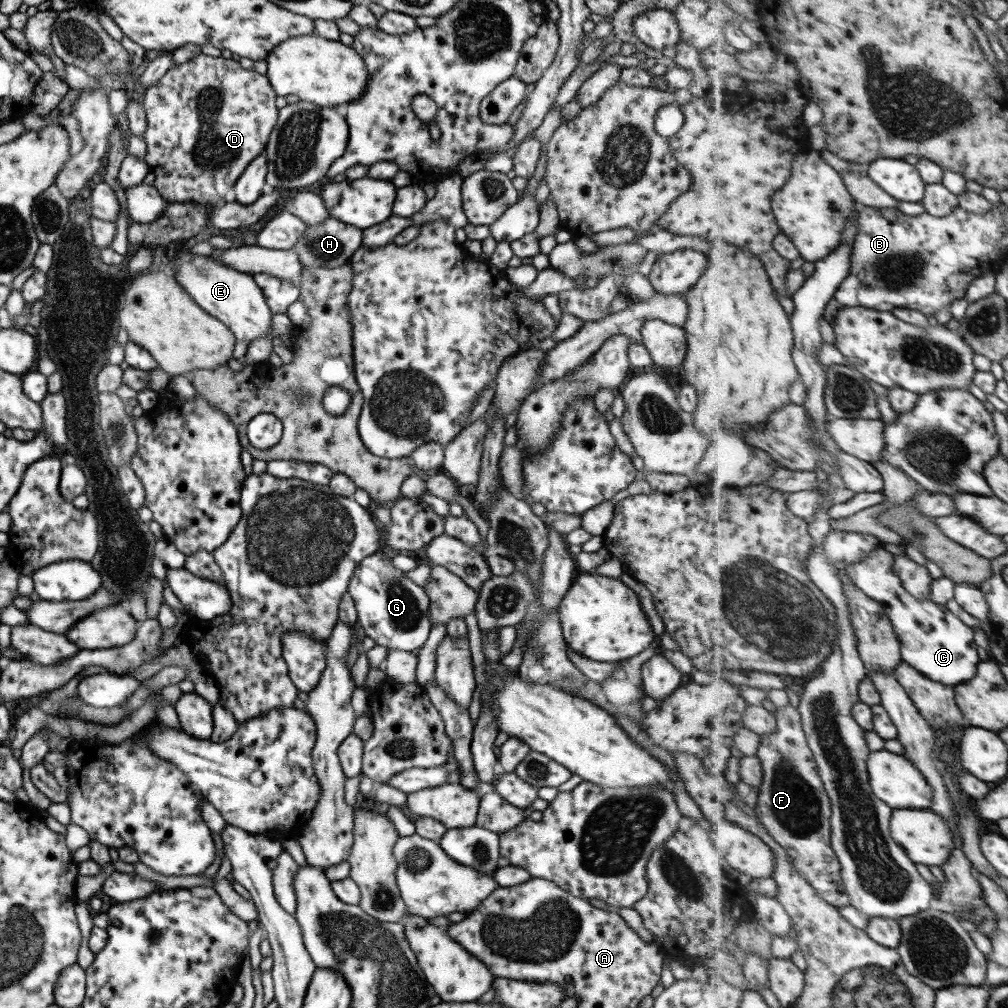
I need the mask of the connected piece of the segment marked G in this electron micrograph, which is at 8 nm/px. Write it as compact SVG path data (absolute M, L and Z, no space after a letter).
M383 551L366 556L357 564L346 591L354 602L356 622L362 627L364 636L369 636L375 645L411 652L424 644L431 628L429 598L422 587L393 568Z

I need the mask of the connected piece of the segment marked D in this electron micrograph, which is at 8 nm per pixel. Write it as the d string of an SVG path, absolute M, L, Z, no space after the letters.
M202 53L187 60L187 62L183 62L183 64L173 65L153 86L145 88L143 91L143 100L141 100L147 122L147 129L142 134L142 139L146 144L146 150L143 152L145 156L143 160L147 163L151 174L154 176L152 185L156 188L159 196L167 204L195 202L195 204L213 207L228 201L231 195L231 188L237 178L239 178L241 172L245 170L245 166L257 158L257 156L264 153L267 138L272 132L278 114L277 106L275 106L275 97L275 92L273 92L265 75L257 74L253 69L245 70L245 68L241 68L238 62L235 62L231 58L225 59L221 56L213 57L203 55Z

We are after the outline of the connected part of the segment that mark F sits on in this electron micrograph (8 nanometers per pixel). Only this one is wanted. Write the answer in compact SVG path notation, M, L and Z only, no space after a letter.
M779 707L777 733L764 734L756 755L763 767L763 785L755 812L774 839L788 850L795 869L833 906L846 907L852 899L846 890L840 857L832 847L832 802L809 747L799 707Z

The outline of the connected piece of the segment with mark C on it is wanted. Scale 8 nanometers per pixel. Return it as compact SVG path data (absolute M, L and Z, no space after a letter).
M863 561L849 565L849 578L865 591L865 594L876 599L885 607L885 612L892 619L901 640L901 654L905 662L923 672L935 682L943 682L955 688L967 680L975 678L981 656L975 644L973 627L959 620L947 605L933 602L931 599L920 599L913 595L903 583L896 570L879 570L871 568Z

